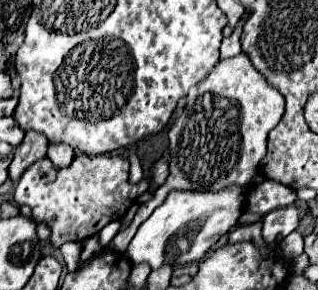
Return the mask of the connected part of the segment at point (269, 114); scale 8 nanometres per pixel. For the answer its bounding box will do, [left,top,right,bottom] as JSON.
[131,53,283,227]

